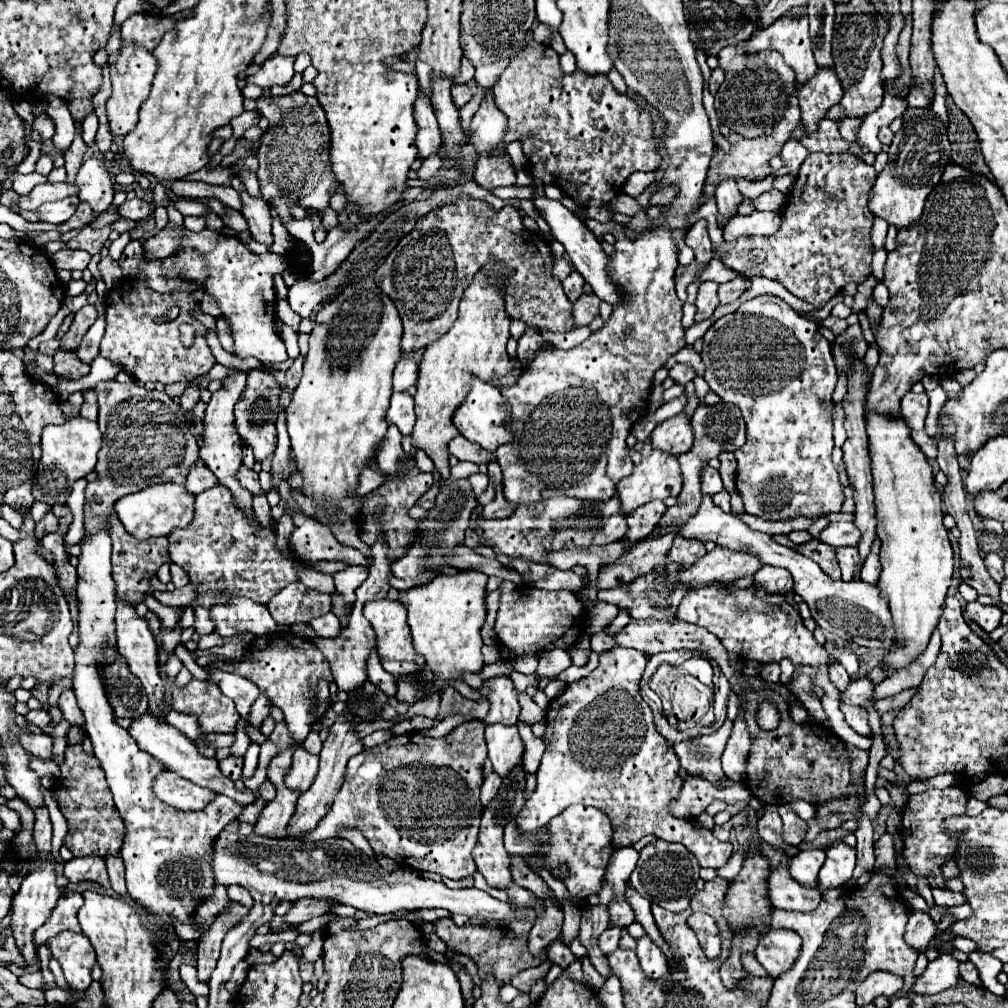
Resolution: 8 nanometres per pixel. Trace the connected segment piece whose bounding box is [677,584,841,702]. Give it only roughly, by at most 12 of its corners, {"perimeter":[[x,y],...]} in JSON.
{"perimeter":[[755,586],[693,588],[677,618],[707,628],[743,662],[819,668],[827,650],[785,596]]}

